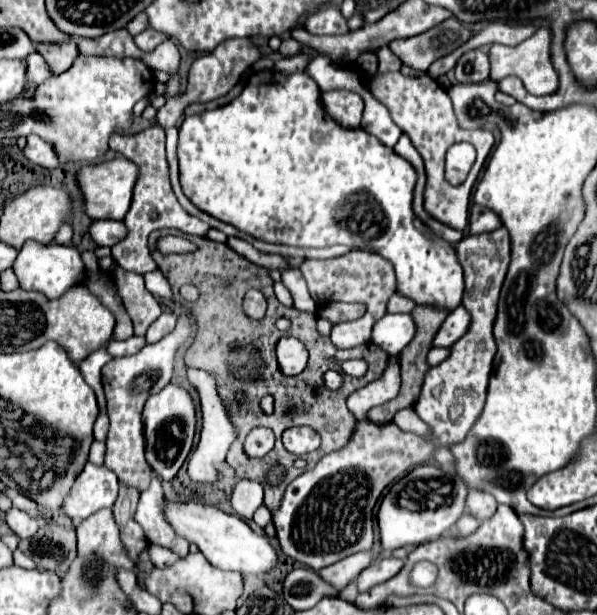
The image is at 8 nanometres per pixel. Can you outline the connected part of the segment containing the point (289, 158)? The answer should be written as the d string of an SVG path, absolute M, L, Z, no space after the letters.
M275 68L271 70L259 70L251 76L249 84L243 88L243 92L229 104L219 106L215 110L207 110L199 116L189 116L183 120L179 128L179 140L177 140L177 158L179 158L179 182L181 190L185 196L199 208L211 214L213 218L231 224L239 228L241 232L269 242L269 244L285 244L285 246L301 246L301 248L321 248L321 246L333 246L333 244L345 244L349 248L359 248L359 250L371 250L381 254L383 258L391 260L395 266L397 280L397 292L403 294L405 298L411 298L415 304L421 306L437 306L439 310L453 312L461 304L463 296L463 270L457 262L455 250L449 242L441 240L435 236L421 220L415 218L411 210L413 202L413 188L415 188L415 170L413 166L403 160L399 154L393 152L393 148L387 148L383 142L379 142L373 134L365 132L363 128L343 128L337 124L329 114L325 112L321 104L321 90L319 86L305 74L305 72L293 72L285 74Z

